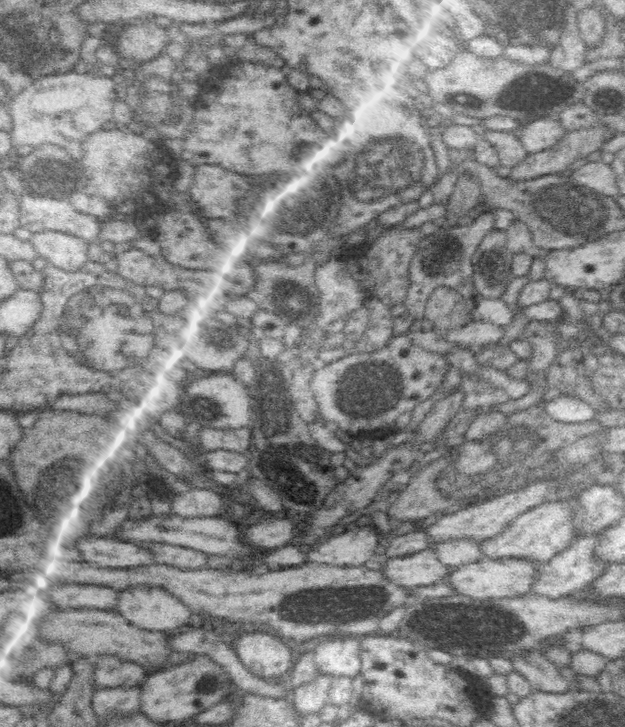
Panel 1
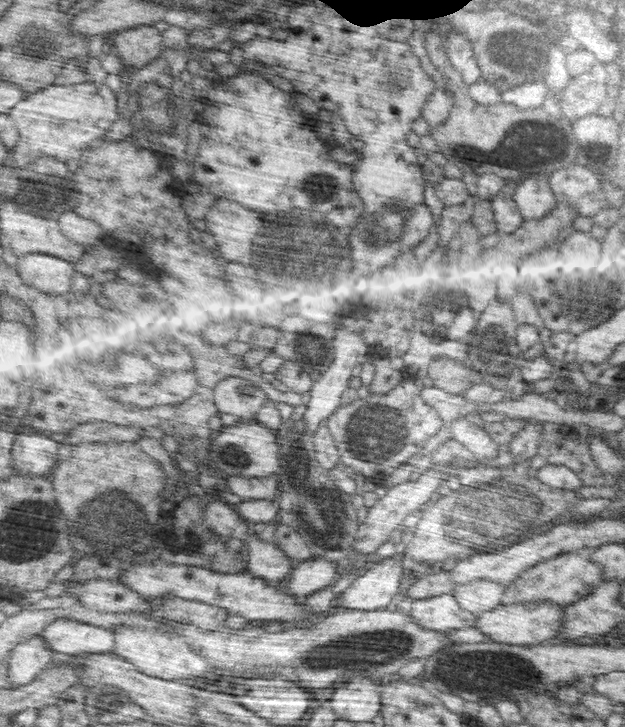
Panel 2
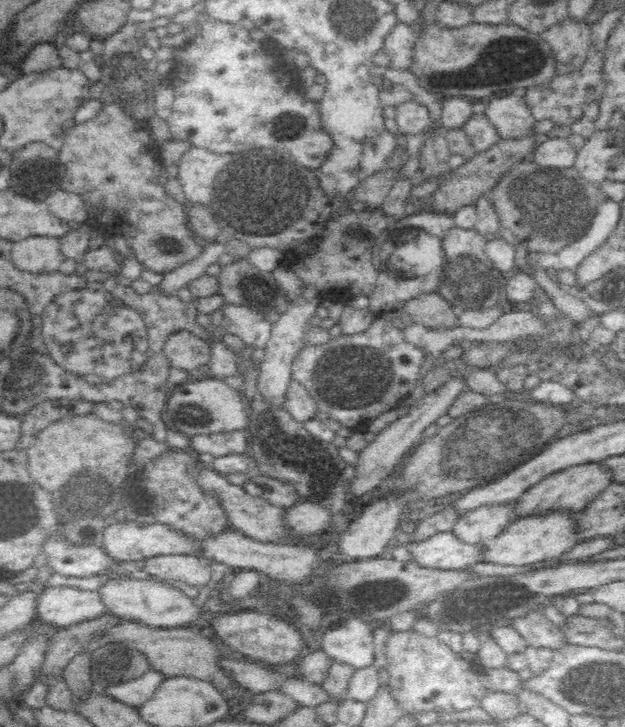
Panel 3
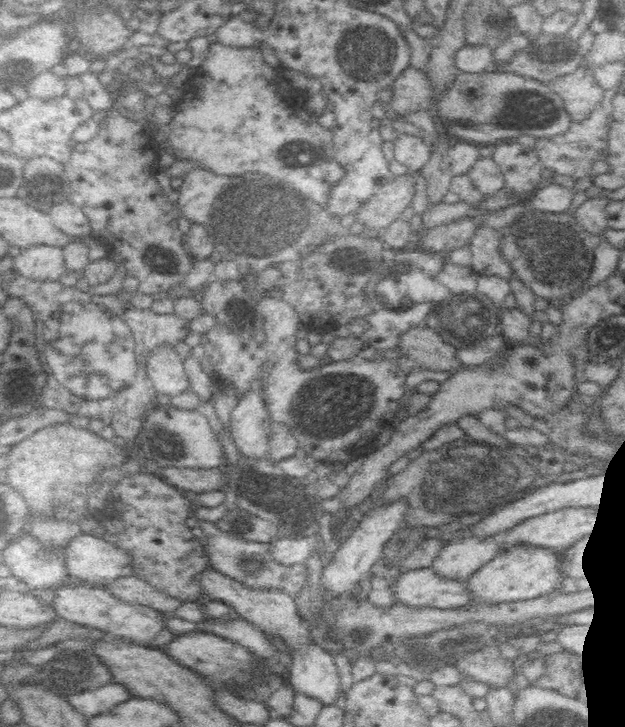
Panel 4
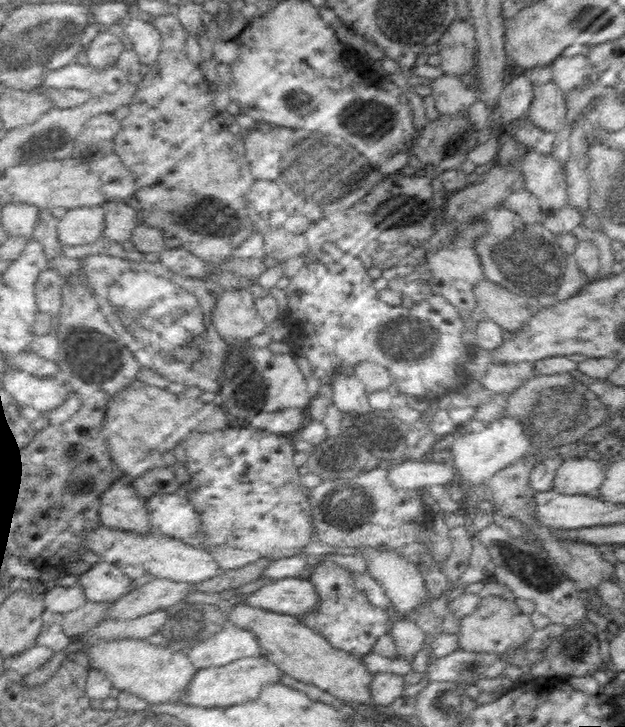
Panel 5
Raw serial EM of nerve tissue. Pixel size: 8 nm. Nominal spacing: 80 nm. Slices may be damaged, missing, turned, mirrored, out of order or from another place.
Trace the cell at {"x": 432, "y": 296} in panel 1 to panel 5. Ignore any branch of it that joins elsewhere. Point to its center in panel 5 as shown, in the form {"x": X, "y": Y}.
{"x": 505, "y": 308}

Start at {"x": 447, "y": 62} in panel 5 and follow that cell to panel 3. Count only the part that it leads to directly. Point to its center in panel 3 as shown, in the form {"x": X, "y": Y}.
{"x": 400, "y": 44}

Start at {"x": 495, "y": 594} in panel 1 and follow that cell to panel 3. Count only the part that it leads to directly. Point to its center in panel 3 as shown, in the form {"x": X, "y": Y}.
{"x": 546, "y": 536}

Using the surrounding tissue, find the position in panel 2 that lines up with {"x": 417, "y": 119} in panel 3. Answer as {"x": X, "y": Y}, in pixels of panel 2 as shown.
{"x": 450, "y": 195}

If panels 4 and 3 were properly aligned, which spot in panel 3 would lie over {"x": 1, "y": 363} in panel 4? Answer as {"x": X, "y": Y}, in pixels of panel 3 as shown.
{"x": 6, "y": 359}

